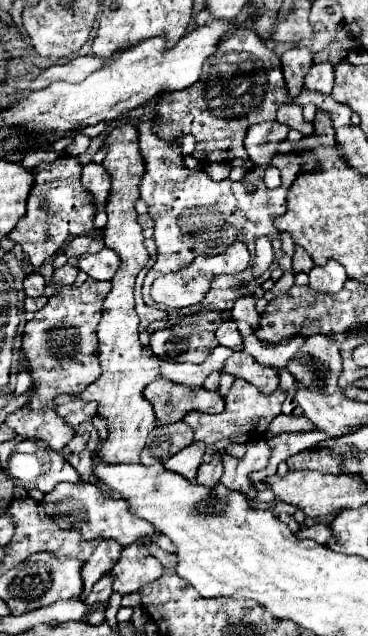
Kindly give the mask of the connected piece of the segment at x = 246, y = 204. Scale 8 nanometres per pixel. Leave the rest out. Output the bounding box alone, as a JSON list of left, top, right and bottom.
[138,122,318,294]

